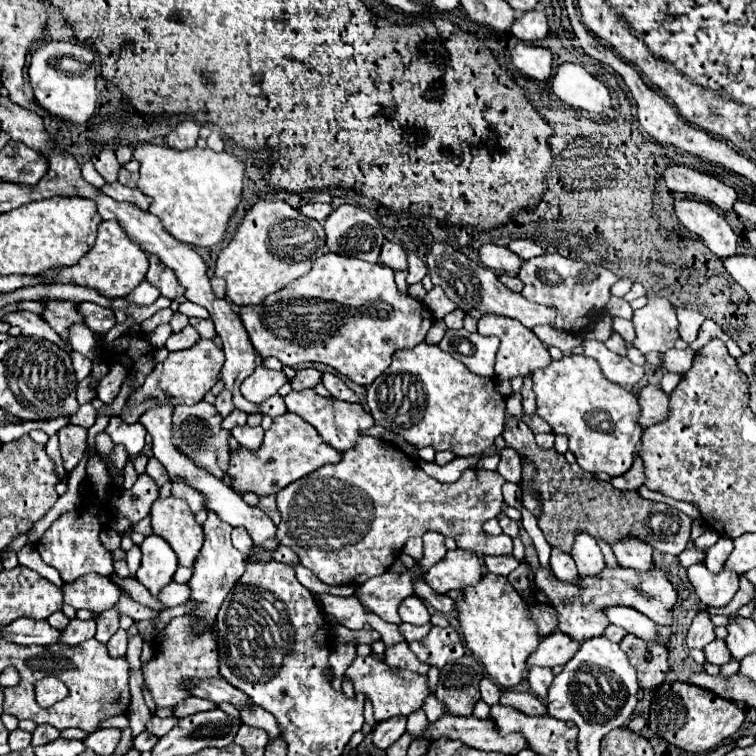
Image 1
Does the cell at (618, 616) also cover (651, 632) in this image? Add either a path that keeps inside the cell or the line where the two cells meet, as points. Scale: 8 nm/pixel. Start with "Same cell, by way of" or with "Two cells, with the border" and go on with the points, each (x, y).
Same cell, by way of (634, 619)

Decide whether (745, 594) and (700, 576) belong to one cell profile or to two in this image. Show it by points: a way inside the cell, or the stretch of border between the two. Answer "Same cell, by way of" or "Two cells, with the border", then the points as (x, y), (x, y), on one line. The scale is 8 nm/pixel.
Two cells, with the border (708, 606), (721, 608), (729, 604), (739, 589), (739, 575)

